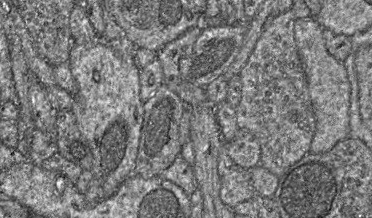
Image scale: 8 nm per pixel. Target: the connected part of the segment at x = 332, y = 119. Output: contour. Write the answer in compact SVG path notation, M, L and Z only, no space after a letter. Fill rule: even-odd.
M299 18L294 24L298 55L307 79L312 108L316 119L315 134L310 152L331 150L339 141L349 137L350 82L343 62L336 60L326 49L323 27L315 18Z

